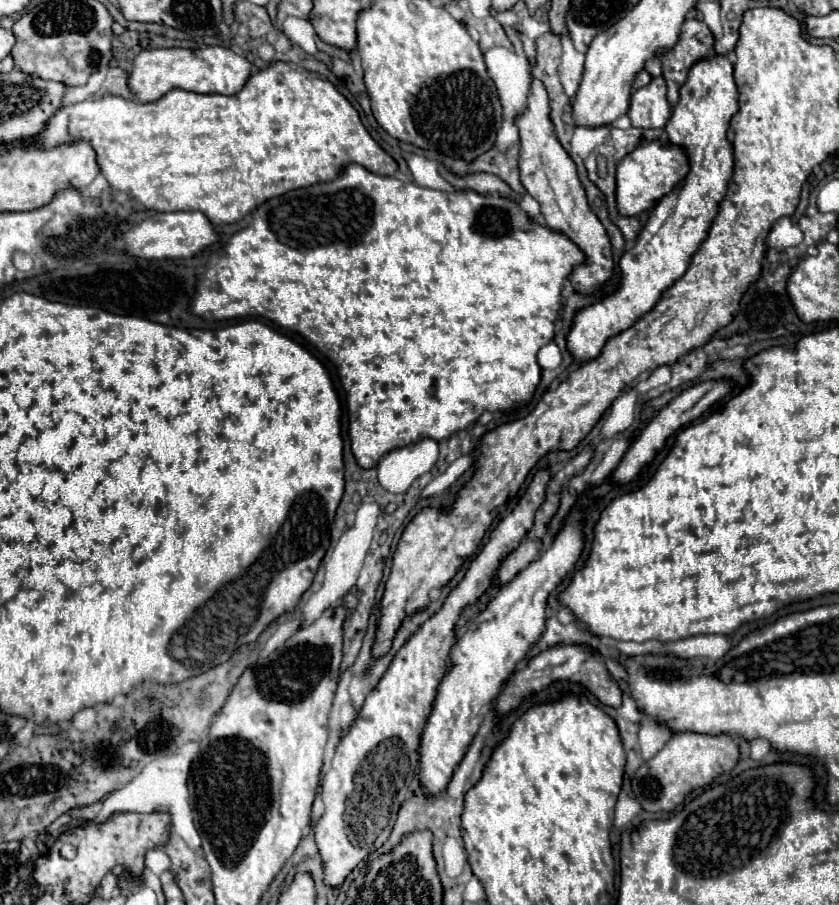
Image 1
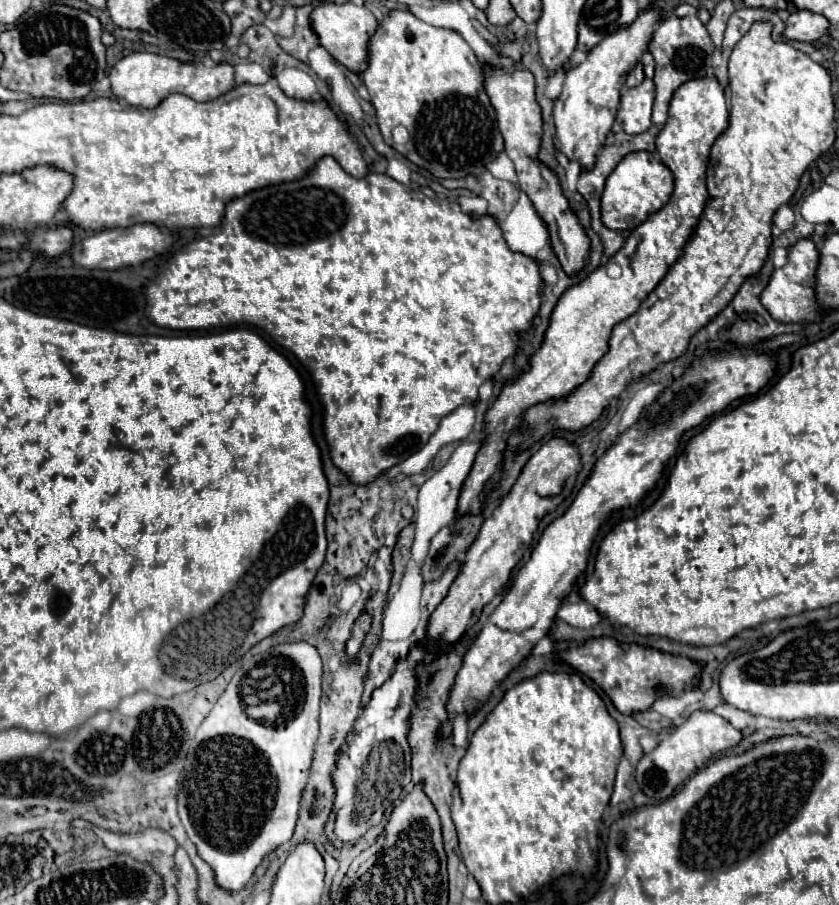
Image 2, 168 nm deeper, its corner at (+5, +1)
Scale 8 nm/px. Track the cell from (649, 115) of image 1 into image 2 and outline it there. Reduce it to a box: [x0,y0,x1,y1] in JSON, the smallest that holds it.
[617,79,655,135]

